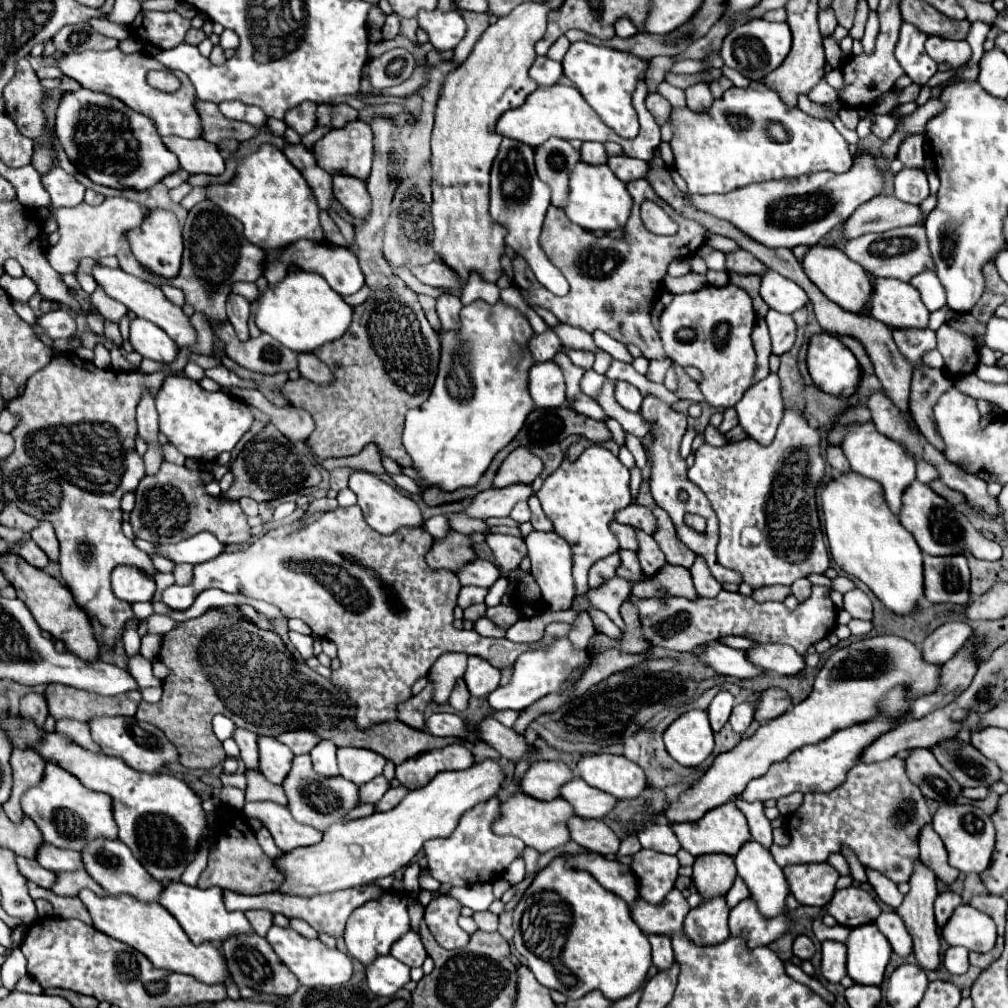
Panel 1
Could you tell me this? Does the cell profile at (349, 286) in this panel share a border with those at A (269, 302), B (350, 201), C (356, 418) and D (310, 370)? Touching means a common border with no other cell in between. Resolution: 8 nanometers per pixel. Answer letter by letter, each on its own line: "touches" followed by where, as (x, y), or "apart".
A: touches (324, 279)
B: apart
C: touches (359, 265)
D: apart

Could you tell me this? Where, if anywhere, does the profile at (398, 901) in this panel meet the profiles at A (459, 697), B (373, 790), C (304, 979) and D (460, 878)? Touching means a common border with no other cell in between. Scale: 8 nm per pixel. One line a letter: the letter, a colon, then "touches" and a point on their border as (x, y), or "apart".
A: apart
B: apart
C: touches (348, 953)
D: apart

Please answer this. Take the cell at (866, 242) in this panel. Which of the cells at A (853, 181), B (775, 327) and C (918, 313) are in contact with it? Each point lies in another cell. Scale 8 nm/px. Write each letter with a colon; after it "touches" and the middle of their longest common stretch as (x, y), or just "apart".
A: apart
B: apart
C: touches (893, 278)

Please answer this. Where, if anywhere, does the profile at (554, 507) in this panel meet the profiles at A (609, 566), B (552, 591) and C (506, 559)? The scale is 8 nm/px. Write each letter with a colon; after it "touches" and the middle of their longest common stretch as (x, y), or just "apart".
A: touches (594, 564)
B: touches (572, 559)
C: apart

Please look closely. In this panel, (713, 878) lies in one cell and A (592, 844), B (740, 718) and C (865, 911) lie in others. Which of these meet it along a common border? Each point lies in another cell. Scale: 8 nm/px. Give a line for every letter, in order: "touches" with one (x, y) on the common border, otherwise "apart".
A: apart
B: apart
C: apart

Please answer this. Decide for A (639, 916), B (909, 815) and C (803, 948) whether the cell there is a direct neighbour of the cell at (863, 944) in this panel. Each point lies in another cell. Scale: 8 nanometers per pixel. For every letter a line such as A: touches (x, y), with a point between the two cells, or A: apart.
A: apart
B: apart
C: apart

